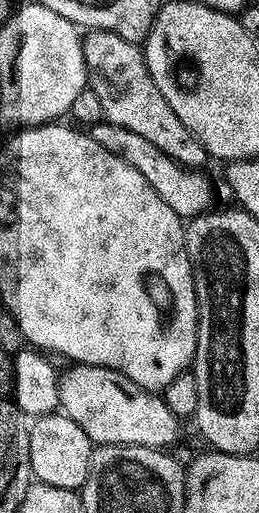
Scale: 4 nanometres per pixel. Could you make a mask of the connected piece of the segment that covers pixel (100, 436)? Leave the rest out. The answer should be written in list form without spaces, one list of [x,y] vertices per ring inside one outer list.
[[[73,363],[66,371],[60,372],[59,399],[61,401],[60,410],[95,445],[107,447],[155,447],[158,449],[172,448],[172,443],[181,435],[181,423],[178,412],[172,407],[168,407],[164,398],[160,394],[143,389],[135,381],[131,381],[123,373],[112,371],[109,367],[99,365],[87,365],[86,363]]]

